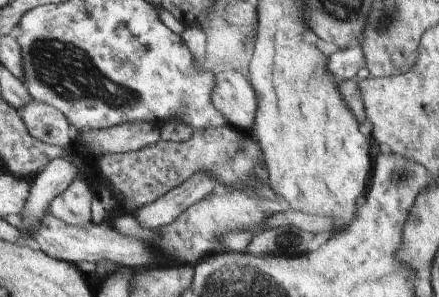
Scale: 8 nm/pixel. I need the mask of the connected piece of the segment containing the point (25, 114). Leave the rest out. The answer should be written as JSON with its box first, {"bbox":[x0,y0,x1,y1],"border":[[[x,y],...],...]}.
{"bbox":[18,101,77,149],"border":[[[34,101],[21,107],[18,114],[21,115],[25,129],[33,139],[63,149],[73,145],[74,134],[77,131],[69,125],[69,119],[65,119],[65,115],[55,106]]]}

